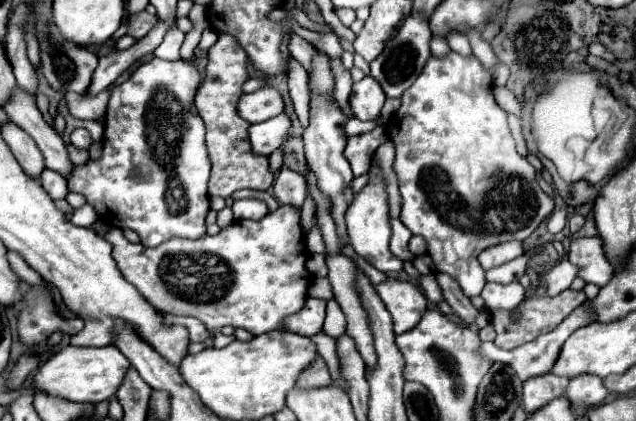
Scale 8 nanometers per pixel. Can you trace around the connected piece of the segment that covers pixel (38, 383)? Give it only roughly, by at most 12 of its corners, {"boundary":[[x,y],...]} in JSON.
{"boundary":[[118,347],[54,351],[32,385],[44,395],[114,397],[128,359]]}

